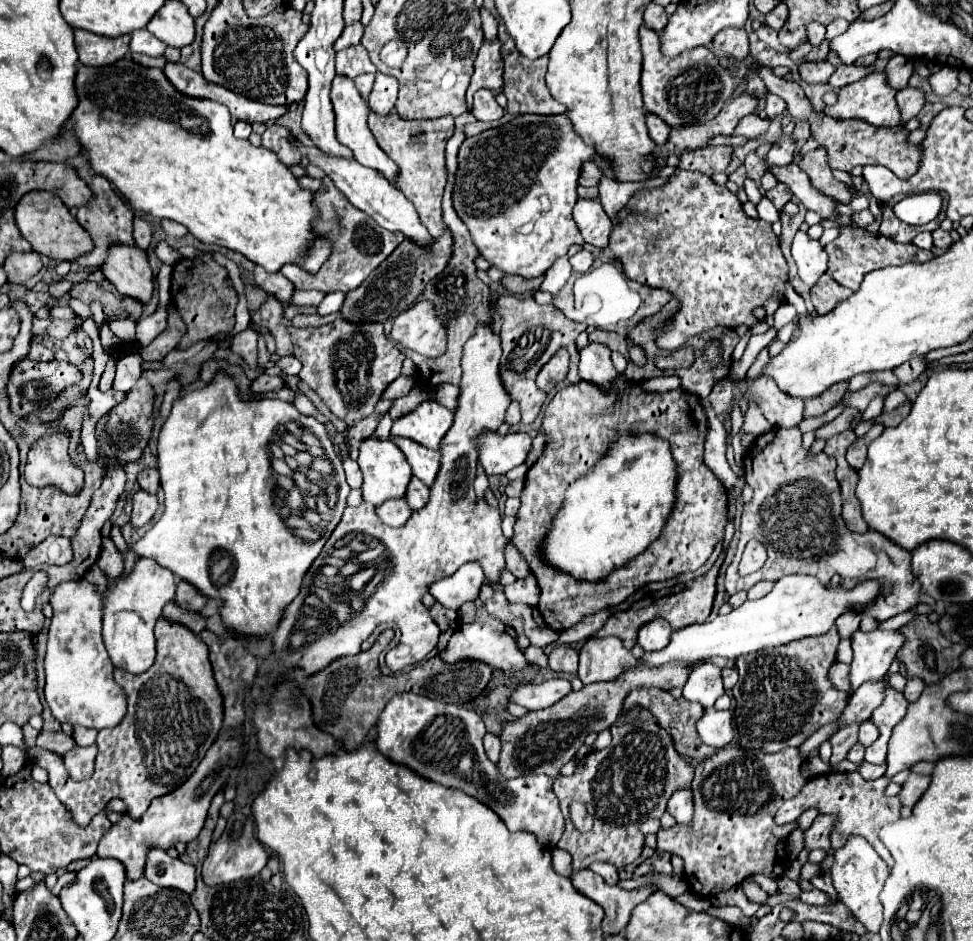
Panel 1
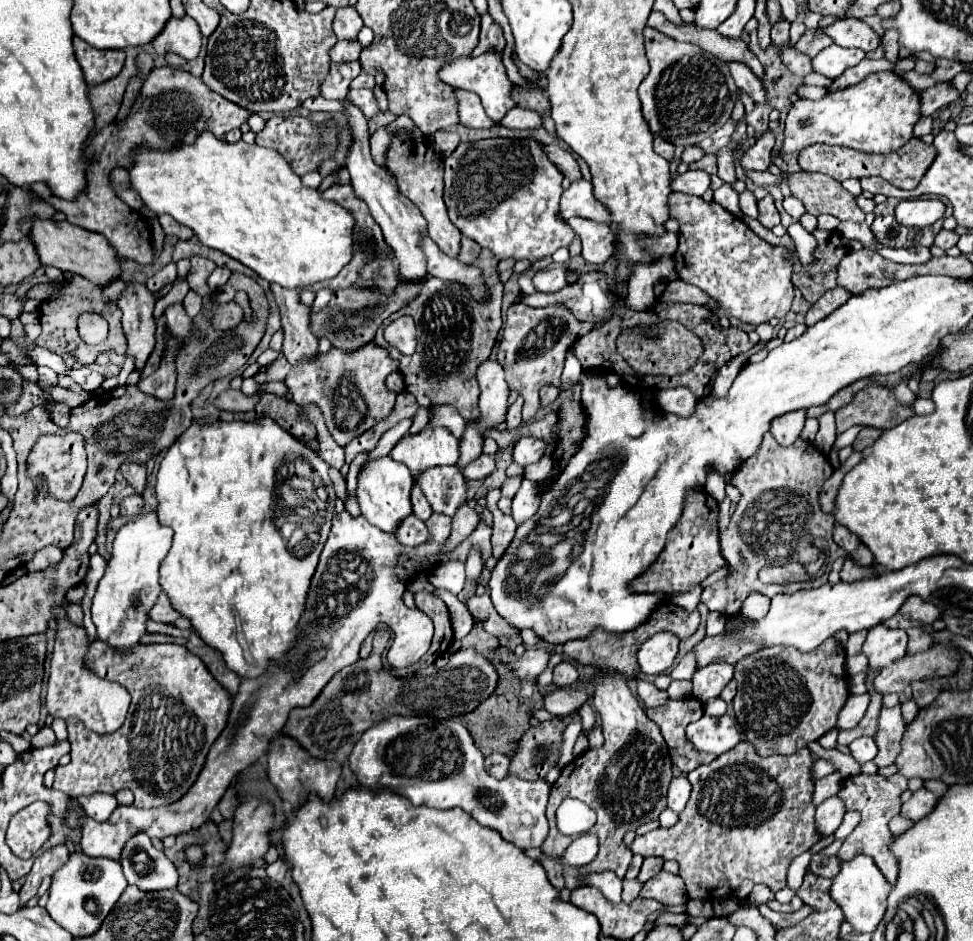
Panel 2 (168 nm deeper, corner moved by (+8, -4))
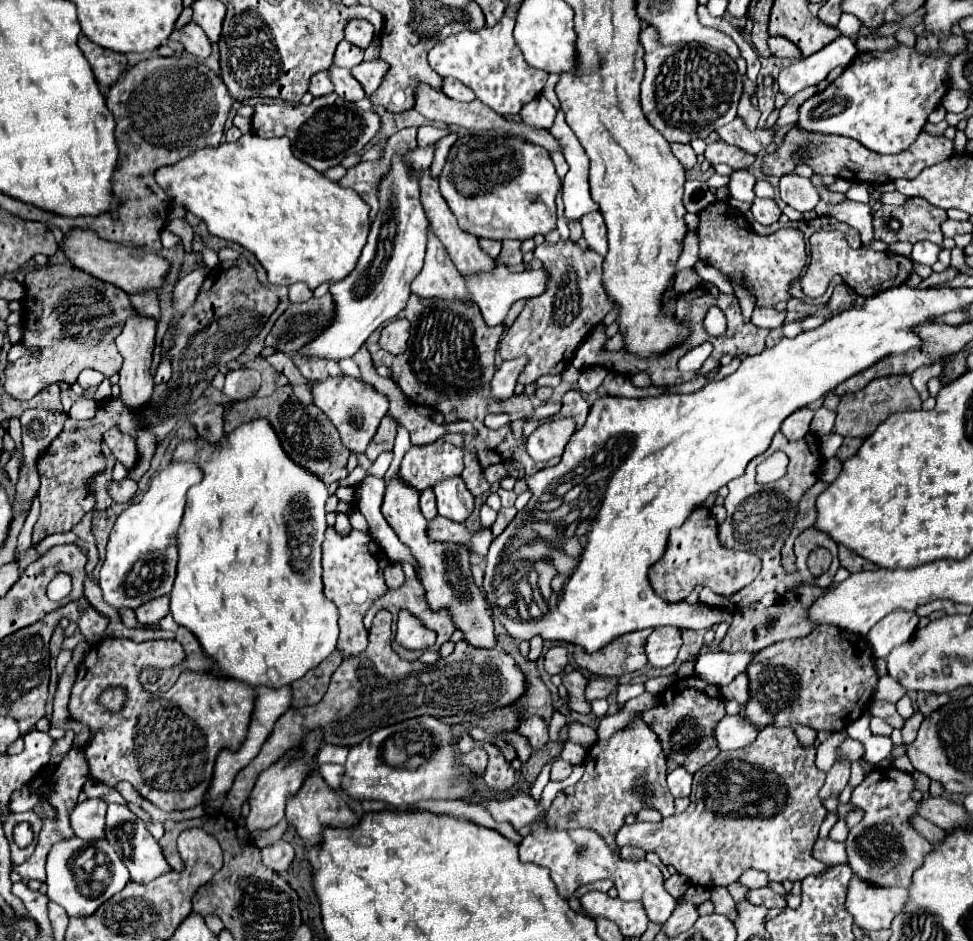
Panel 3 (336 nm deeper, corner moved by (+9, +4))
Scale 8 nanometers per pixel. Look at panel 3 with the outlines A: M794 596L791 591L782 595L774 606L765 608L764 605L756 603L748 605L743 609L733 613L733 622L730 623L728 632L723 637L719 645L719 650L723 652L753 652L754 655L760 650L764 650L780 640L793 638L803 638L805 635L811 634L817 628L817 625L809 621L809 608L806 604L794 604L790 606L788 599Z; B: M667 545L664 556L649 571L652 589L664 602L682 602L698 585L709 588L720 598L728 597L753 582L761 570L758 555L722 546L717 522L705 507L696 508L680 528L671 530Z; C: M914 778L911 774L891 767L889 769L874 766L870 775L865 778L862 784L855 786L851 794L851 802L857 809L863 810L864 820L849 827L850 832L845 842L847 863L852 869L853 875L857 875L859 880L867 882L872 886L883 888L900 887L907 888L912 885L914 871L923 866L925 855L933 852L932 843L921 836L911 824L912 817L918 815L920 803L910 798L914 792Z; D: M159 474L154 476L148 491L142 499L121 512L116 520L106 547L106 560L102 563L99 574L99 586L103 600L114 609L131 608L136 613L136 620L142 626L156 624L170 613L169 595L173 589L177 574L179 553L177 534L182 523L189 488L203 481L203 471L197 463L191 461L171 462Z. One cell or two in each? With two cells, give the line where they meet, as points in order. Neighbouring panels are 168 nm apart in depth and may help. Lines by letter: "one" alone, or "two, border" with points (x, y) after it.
A: one
B: one
C: one
D: two, border (168, 597), (154, 597), (138, 605), (133, 610)

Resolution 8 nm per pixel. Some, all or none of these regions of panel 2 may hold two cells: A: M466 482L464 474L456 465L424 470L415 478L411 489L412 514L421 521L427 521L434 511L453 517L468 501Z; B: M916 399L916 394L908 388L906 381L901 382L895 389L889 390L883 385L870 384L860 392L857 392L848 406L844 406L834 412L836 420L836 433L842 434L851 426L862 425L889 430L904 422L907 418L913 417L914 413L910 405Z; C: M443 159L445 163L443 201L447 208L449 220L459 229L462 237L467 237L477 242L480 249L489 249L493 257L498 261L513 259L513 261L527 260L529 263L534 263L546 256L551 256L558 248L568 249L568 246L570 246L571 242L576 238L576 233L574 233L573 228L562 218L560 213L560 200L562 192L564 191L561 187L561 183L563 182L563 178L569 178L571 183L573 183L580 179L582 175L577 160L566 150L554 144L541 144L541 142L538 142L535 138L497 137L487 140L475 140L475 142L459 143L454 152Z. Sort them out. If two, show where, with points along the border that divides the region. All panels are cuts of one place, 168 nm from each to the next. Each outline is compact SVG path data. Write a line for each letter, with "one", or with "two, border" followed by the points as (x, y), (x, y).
A: two, border (415, 481), (424, 496), (433, 511)
B: two, border (892, 390), (892, 396), (897, 401), (909, 405)
C: two, border (543, 144), (542, 148), (545, 153), (564, 177)

